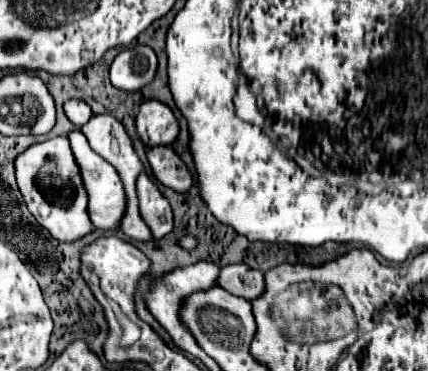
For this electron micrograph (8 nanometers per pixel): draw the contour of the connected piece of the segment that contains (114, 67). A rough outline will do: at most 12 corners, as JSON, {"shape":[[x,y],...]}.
{"shape":[[145,44],[111,64],[111,84],[125,92],[147,86],[157,54]]}

